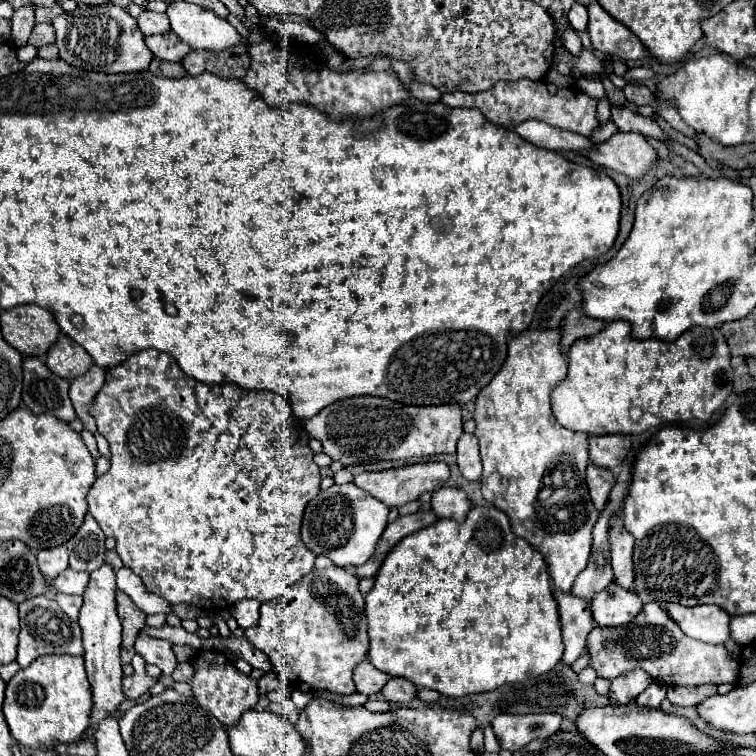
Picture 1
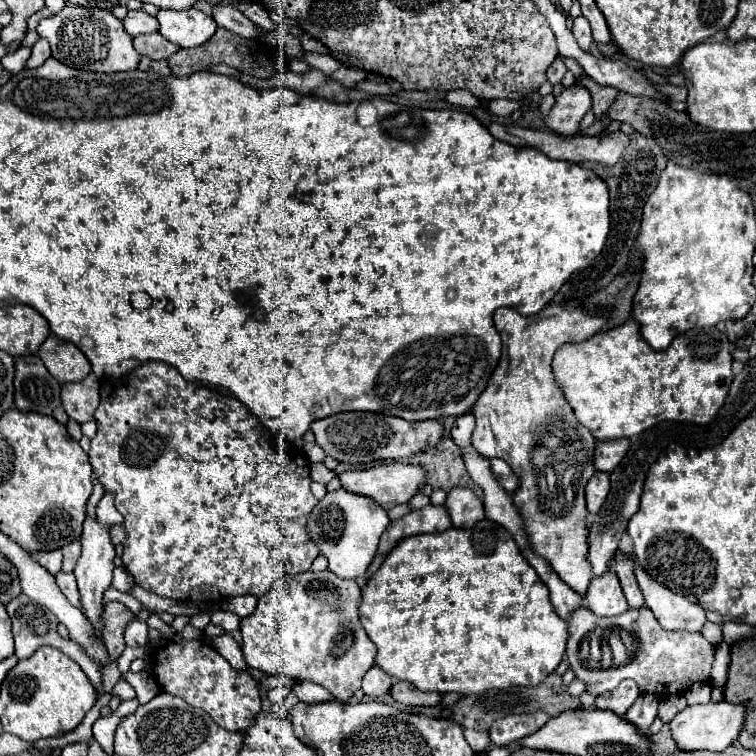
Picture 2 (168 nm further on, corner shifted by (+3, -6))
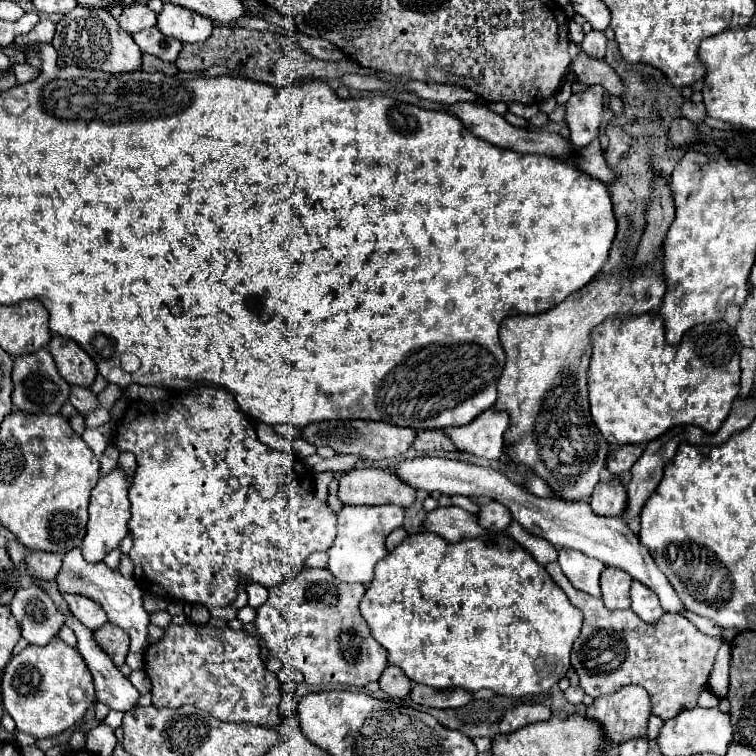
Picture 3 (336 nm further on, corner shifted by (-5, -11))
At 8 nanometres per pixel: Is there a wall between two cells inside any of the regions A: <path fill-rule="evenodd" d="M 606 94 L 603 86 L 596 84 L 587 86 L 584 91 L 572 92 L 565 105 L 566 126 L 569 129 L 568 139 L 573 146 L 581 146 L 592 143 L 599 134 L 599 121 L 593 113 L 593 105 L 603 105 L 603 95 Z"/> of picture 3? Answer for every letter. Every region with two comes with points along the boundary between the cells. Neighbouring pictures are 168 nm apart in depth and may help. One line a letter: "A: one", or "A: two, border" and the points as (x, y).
A: one

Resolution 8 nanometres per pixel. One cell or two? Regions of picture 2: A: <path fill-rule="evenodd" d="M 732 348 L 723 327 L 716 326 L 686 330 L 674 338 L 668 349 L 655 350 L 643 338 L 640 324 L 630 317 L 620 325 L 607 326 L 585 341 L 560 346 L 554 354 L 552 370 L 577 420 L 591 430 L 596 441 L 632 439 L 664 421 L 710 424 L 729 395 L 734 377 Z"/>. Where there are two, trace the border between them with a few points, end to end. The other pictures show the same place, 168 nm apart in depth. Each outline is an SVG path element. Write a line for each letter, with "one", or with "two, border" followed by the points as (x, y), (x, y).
A: one

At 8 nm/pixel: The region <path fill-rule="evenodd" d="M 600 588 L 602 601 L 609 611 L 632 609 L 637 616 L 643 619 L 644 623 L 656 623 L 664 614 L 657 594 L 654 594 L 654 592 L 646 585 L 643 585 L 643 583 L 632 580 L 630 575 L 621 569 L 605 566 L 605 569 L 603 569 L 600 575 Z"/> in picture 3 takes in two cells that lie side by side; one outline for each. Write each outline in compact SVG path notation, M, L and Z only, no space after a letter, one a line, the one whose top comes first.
M605 566L600 575L600 588L606 609L609 611L630 609L631 583L632 578L625 571Z
M632 580L630 596L632 602L630 609L641 617L644 623L656 623L663 616L664 611L657 594L643 583Z

